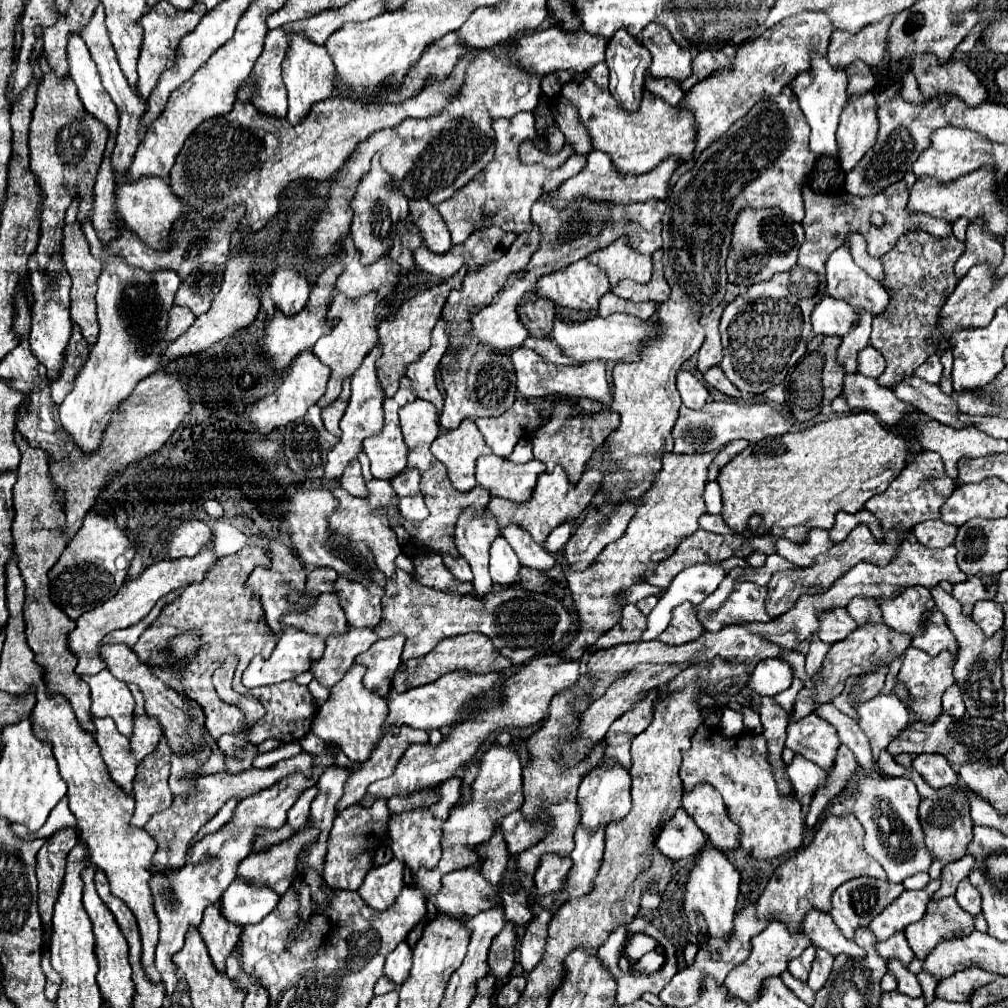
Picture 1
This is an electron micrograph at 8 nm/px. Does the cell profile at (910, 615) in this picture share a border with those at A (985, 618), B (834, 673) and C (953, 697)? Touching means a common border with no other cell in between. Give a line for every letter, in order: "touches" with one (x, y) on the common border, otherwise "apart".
A: apart
B: touches (897, 631)
C: apart

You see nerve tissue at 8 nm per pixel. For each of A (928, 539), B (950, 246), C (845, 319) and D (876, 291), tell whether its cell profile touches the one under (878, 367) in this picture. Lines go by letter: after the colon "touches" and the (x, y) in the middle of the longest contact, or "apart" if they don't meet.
A: apart
B: touches (883, 356)
C: apart
D: apart

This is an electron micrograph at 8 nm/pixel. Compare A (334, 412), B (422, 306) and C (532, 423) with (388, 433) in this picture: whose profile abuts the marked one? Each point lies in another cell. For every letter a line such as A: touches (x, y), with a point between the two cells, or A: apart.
A: apart
B: touches (398, 388)
C: apart

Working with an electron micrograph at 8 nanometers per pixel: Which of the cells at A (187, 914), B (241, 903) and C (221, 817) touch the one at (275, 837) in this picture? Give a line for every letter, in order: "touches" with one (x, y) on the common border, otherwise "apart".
A: touches (263, 828)
B: apart
C: apart

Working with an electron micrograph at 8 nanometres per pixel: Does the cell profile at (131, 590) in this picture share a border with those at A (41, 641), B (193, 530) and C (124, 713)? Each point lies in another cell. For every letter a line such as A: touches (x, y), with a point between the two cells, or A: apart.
A: touches (72, 650)
B: touches (190, 556)
C: touches (95, 673)

